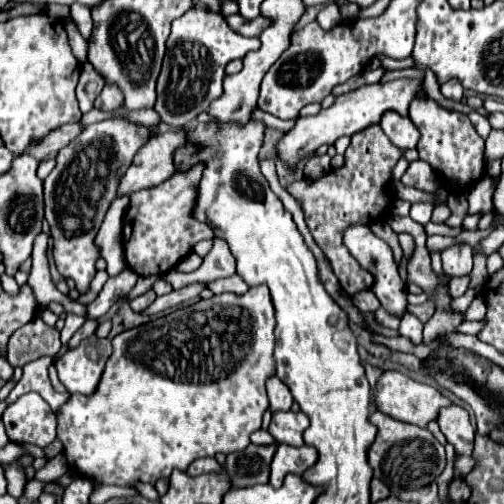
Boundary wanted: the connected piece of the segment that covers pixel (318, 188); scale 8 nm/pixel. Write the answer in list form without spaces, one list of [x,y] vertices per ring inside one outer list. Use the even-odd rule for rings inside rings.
[[[372,124],[350,136],[346,160],[340,168],[334,168],[332,172],[328,172],[320,180],[310,182],[308,186],[304,186],[302,182],[296,182],[288,188],[288,192],[292,196],[302,200],[306,224],[308,224],[316,244],[322,248],[324,256],[328,258],[346,296],[354,296],[360,290],[372,288],[372,276],[368,270],[364,270],[354,260],[354,256],[344,246],[344,242],[342,242],[344,230],[354,224],[368,226],[390,214],[392,202],[394,202],[392,168],[400,158],[402,158],[400,150],[394,148],[394,144],[390,144],[390,140],[382,132],[380,124]]]

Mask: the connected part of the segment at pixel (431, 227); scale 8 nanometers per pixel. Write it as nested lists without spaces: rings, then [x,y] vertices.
[[[429,222],[424,226],[427,237],[432,235],[442,235],[442,236],[457,236],[459,235],[463,229],[462,227],[450,228],[446,224],[435,224],[433,222]]]

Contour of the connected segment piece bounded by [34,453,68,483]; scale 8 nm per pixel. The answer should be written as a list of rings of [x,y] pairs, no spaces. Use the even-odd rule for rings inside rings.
[[[63,453],[58,454],[52,459],[49,459],[45,464],[44,468],[40,468],[38,472],[36,472],[36,480],[40,480],[40,482],[52,482],[57,480],[63,474],[68,471],[68,465],[66,462],[66,458]]]

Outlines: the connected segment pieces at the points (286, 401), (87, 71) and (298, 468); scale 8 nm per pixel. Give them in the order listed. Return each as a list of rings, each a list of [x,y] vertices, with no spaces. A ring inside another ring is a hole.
[[[270,376],[266,380],[266,390],[268,390],[268,398],[270,398],[270,410],[290,410],[294,398],[290,394],[290,388],[286,384],[282,384],[282,380],[278,380],[278,376]]]
[[[84,64],[78,86],[76,86],[76,96],[78,96],[78,102],[80,102],[80,110],[84,114],[92,110],[92,104],[94,104],[96,96],[102,92],[102,88],[104,88],[102,76],[96,74],[92,64]]]
[[[278,444],[272,466],[270,466],[270,484],[274,488],[282,486],[282,478],[286,474],[302,474],[308,470],[314,460],[318,458],[314,446],[288,446],[288,444]]]

